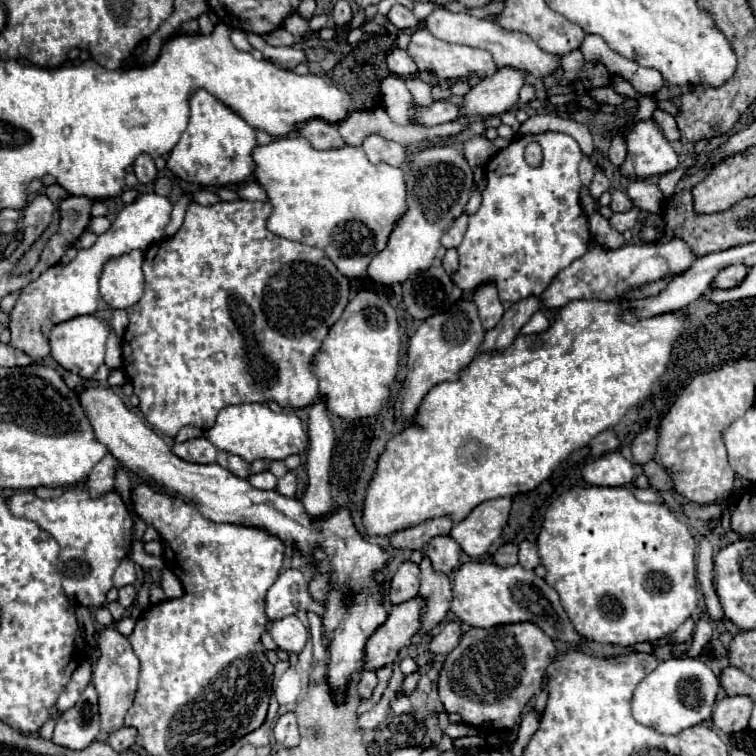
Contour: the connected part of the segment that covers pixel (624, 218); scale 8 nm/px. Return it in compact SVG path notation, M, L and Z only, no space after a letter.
M632 207L632 209L626 211L626 213L614 213L614 215L608 219L608 221L610 221L610 227L616 229L618 233L624 233L626 229L632 229L632 225L634 225L636 219L638 219L638 213L640 213L638 207Z

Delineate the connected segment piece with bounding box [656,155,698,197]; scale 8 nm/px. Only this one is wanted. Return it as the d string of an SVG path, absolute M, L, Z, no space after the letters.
M690 155L690 157L686 157L676 169L672 169L672 171L668 171L668 173L664 173L664 175L660 177L660 181L658 181L656 185L658 185L658 189L662 191L663 195L670 197L672 193L675 193L676 183L678 183L678 181L682 179L682 175L696 163L696 159L698 159L698 157Z

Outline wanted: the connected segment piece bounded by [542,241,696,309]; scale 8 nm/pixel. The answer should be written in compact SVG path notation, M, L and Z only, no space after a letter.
M668 241L666 245L622 245L614 251L602 251L598 243L590 243L586 253L574 259L568 269L562 269L542 293L544 305L548 309L560 309L574 299L586 297L610 301L620 289L628 289L628 285L644 285L644 281L656 281L656 277L664 277L664 273L680 273L680 269L688 269L694 261L696 257L682 241Z

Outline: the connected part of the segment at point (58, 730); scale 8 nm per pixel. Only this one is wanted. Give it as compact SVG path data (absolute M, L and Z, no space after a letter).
M90 683L78 703L64 711L54 727L52 741L60 747L80 751L86 749L100 735L100 717L98 717L98 695Z

